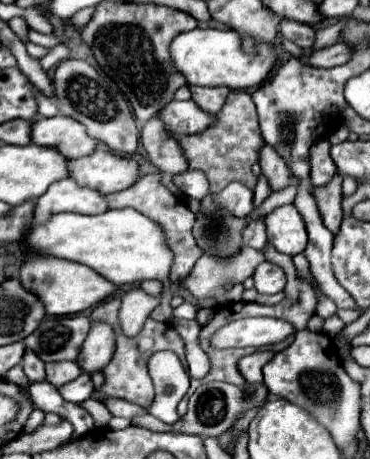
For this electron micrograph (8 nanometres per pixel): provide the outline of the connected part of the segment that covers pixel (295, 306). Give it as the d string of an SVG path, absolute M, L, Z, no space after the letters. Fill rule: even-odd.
M267 246L263 254L267 261L277 264L285 271L287 298L275 306L263 306L253 302L241 304L241 310L233 310L233 314L229 314L229 320L239 320L245 316L273 316L273 318L285 318L287 322L293 324L295 330L307 328L307 322L315 314L315 306L317 306L315 290L295 274L291 256L273 250L273 246Z

